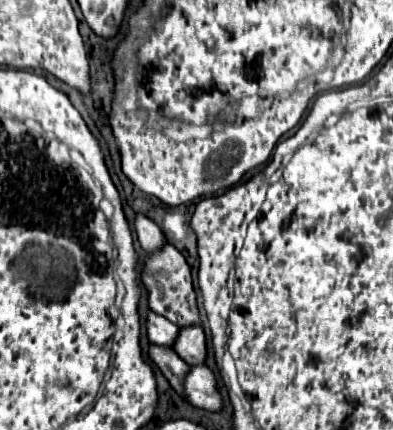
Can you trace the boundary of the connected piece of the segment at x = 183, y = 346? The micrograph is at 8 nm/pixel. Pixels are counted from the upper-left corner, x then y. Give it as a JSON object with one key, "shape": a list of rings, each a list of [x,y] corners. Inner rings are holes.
{"shape":[[[200,326],[196,328],[182,328],[178,340],[174,344],[176,354],[192,366],[200,366],[206,362],[206,336]]]}

